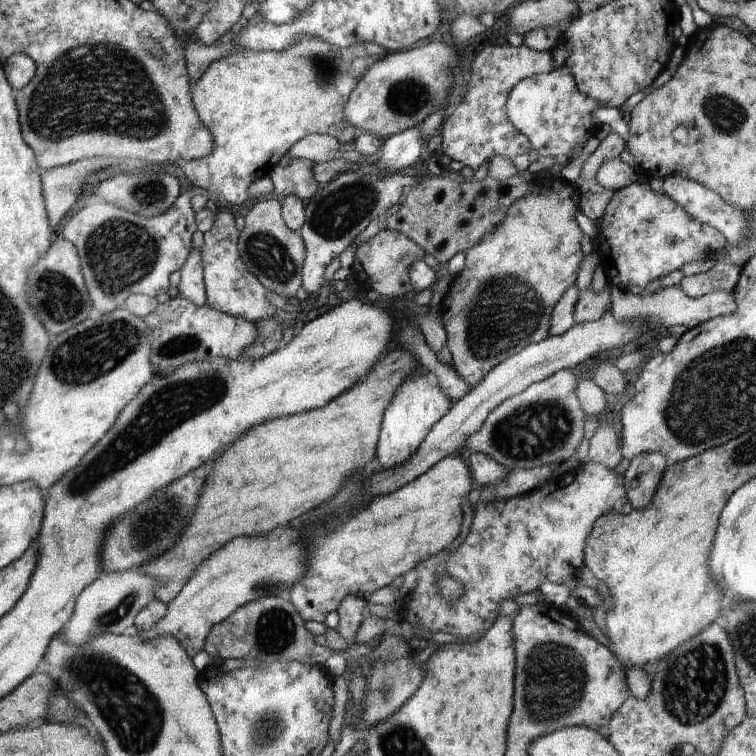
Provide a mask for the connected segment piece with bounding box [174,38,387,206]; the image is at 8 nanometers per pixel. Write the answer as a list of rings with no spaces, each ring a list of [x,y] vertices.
[[[302,38],[302,40],[294,42],[294,44],[292,44],[290,48],[286,48],[286,50],[264,52],[243,50],[241,52],[234,52],[234,54],[228,54],[228,56],[224,56],[224,58],[220,58],[220,60],[214,60],[214,62],[208,66],[208,70],[196,80],[196,83],[192,84],[193,108],[200,122],[202,122],[208,132],[212,134],[214,149],[212,150],[212,154],[208,154],[208,156],[204,156],[203,158],[197,160],[179,159],[176,160],[174,164],[178,164],[178,168],[191,182],[192,186],[196,188],[200,187],[205,191],[216,192],[216,194],[220,194],[220,196],[232,206],[241,205],[249,198],[248,189],[250,184],[260,178],[269,176],[282,158],[287,155],[290,148],[292,148],[296,142],[302,140],[302,138],[309,135],[324,134],[336,138],[339,143],[348,143],[350,141],[355,141],[358,136],[363,134],[362,131],[352,128],[352,124],[348,124],[348,122],[344,120],[344,114],[342,114],[342,112],[344,111],[344,106],[346,106],[350,94],[352,94],[352,90],[356,88],[356,84],[360,82],[360,78],[368,71],[370,64],[382,60],[386,54],[387,51],[378,46],[378,44],[374,44],[374,42],[364,42],[364,44],[360,42],[360,44],[354,44],[353,46],[348,46],[348,48],[336,48],[334,44],[328,44],[328,42],[318,40],[318,38]]]

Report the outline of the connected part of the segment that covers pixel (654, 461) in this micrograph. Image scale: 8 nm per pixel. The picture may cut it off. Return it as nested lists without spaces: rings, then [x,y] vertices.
[[[644,453],[630,461],[623,479],[632,510],[649,507],[667,467],[665,456],[658,453]]]

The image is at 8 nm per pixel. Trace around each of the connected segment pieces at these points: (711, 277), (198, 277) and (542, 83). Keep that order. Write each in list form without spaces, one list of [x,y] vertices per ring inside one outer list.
[[[720,259],[720,262],[710,270],[684,277],[679,287],[689,298],[700,298],[716,290],[732,293],[740,279],[741,272],[742,269],[738,266]]]
[[[195,248],[190,250],[184,266],[180,268],[180,274],[180,285],[177,287],[180,290],[179,295],[192,300],[193,304],[198,304],[199,306],[207,304],[200,250]]]
[[[563,65],[552,72],[518,82],[510,92],[506,116],[512,126],[530,140],[539,157],[554,156],[571,161],[576,157],[578,148],[584,148],[588,140],[600,129],[601,124],[596,124],[593,119],[593,112],[598,108],[606,106],[581,94],[572,74]]]

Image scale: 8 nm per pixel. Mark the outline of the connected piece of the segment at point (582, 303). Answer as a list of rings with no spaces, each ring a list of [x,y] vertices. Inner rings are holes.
[[[609,285],[600,290],[598,294],[594,292],[592,287],[588,290],[579,292],[577,302],[574,308],[575,324],[583,324],[584,322],[593,322],[604,316],[605,310],[611,307],[611,296]]]

